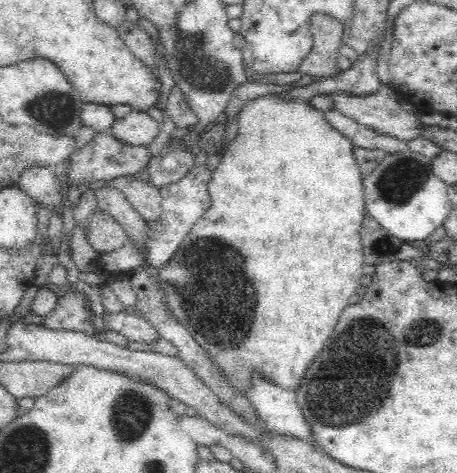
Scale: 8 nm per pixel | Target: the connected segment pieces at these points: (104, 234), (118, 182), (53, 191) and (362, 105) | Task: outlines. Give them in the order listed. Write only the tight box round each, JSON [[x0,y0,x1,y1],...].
[[85,210,127,254],[110,176,161,223],[17,165,62,214],[325,83,426,141]]

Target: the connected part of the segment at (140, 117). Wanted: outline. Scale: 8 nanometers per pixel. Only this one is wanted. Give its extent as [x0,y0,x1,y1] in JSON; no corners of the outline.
[108,111,158,146]

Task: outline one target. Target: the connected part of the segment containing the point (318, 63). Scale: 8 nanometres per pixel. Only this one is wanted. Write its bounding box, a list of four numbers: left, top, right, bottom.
[299,12,343,79]

